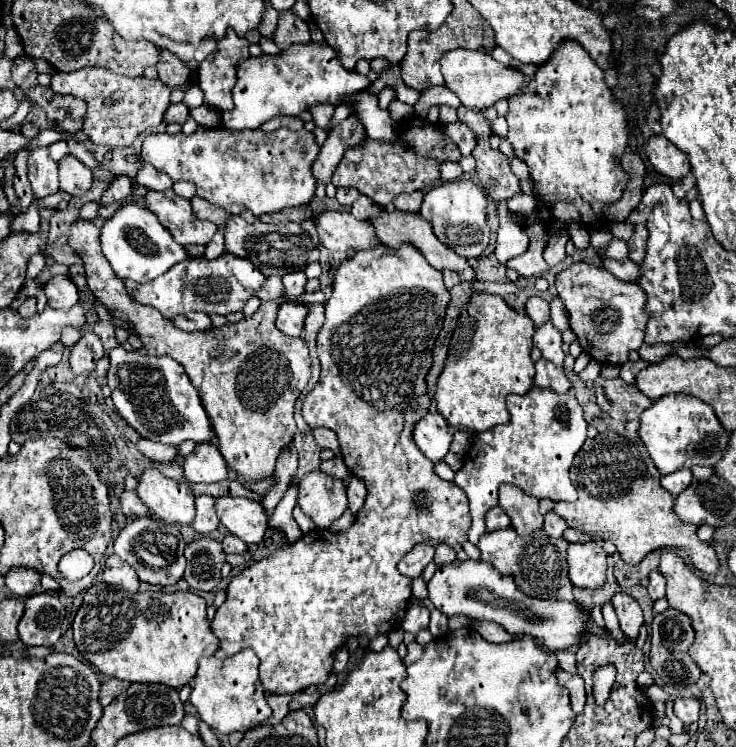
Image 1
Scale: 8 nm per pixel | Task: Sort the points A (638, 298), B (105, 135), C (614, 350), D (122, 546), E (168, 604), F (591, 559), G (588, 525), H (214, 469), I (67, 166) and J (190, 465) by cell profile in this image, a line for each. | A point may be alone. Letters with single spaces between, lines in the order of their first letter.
A C
B
D
E
F
G
H J
I

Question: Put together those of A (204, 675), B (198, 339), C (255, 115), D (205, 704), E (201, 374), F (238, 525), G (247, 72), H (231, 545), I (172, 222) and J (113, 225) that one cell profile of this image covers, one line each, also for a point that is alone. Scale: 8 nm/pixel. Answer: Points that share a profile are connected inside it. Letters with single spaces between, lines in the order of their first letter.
A D
B E
C G
F
H
I
J

